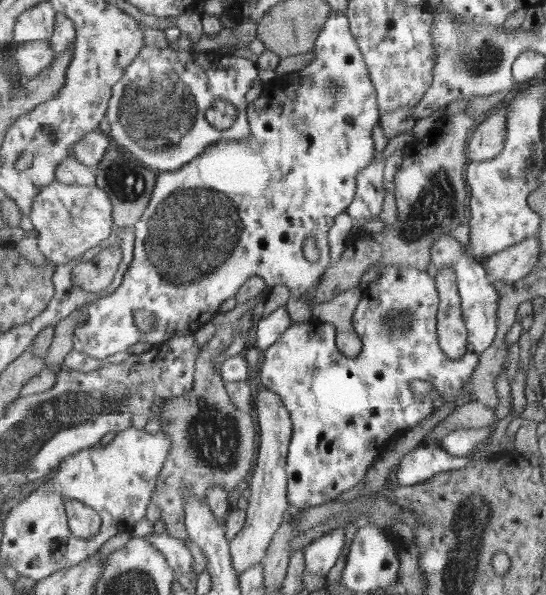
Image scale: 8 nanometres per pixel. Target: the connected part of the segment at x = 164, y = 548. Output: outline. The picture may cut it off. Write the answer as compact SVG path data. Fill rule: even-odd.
M164 531L160 535L149 534L145 536L153 546L159 548L159 550L167 557L167 560L173 565L176 570L177 576L193 572L195 568L195 556L191 554L191 550L187 549L184 542L180 539L170 536L167 531Z

